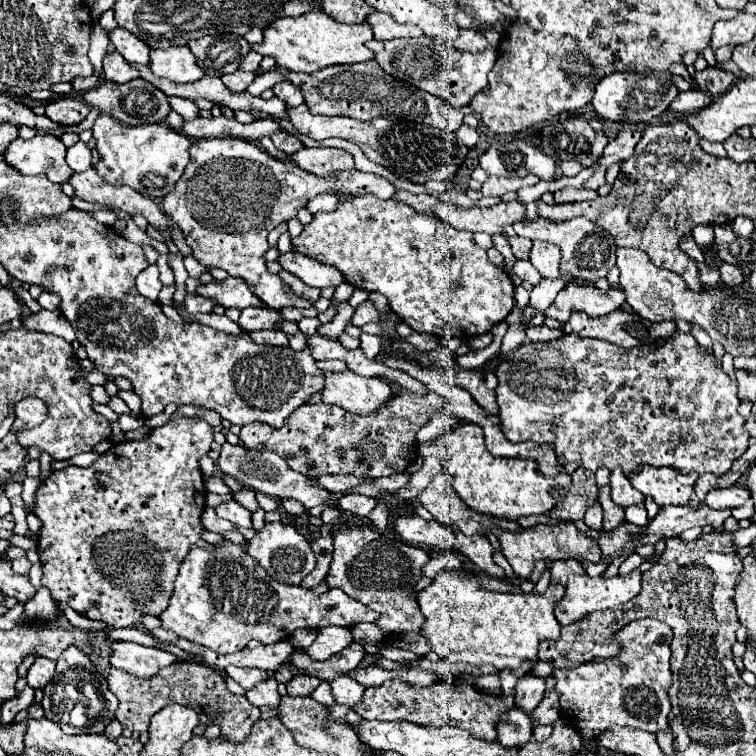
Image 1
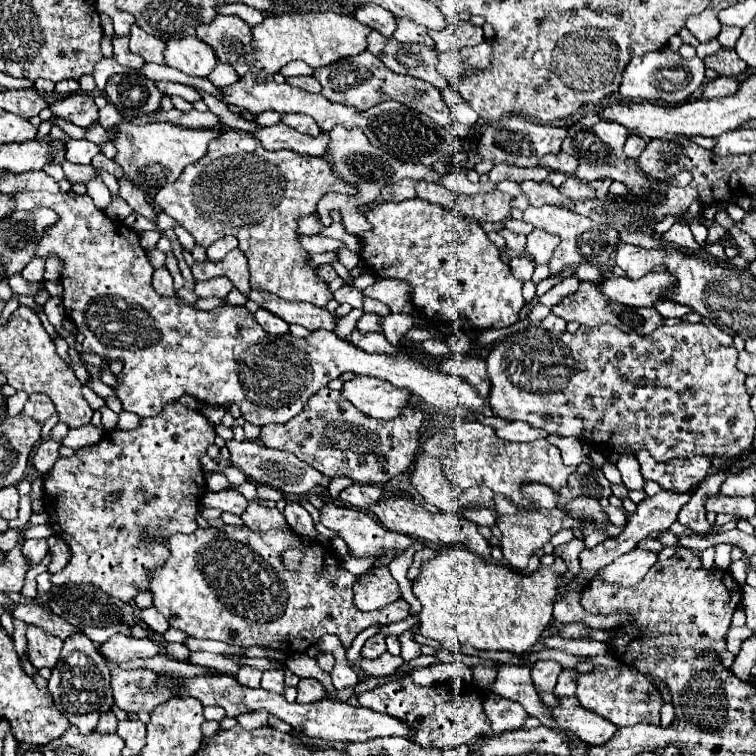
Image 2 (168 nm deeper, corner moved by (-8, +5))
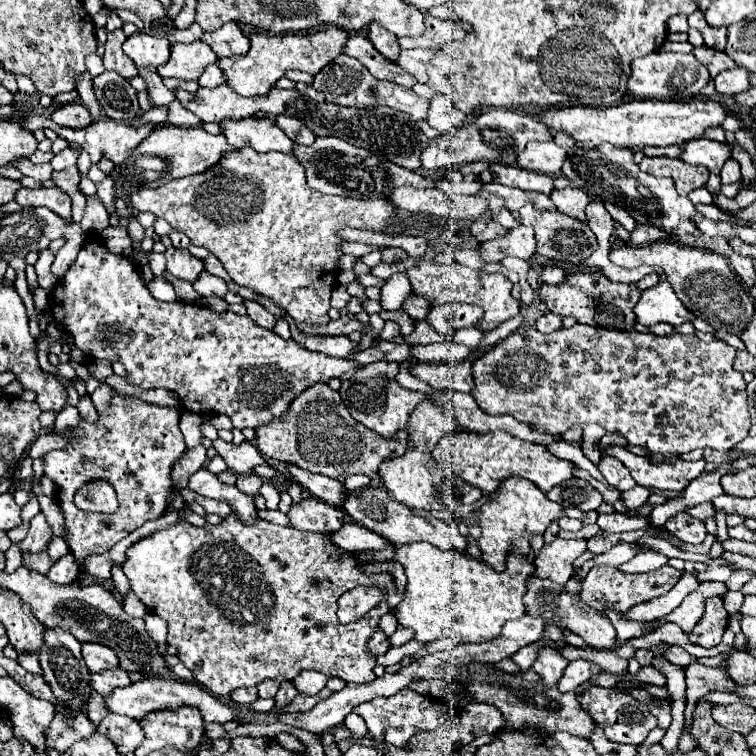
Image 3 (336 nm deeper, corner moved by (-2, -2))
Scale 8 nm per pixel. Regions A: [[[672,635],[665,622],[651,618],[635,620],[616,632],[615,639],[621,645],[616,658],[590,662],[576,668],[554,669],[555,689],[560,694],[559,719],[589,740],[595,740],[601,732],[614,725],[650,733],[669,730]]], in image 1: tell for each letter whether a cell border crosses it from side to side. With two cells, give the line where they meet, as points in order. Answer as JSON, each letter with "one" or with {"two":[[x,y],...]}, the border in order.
{"A":"one"}

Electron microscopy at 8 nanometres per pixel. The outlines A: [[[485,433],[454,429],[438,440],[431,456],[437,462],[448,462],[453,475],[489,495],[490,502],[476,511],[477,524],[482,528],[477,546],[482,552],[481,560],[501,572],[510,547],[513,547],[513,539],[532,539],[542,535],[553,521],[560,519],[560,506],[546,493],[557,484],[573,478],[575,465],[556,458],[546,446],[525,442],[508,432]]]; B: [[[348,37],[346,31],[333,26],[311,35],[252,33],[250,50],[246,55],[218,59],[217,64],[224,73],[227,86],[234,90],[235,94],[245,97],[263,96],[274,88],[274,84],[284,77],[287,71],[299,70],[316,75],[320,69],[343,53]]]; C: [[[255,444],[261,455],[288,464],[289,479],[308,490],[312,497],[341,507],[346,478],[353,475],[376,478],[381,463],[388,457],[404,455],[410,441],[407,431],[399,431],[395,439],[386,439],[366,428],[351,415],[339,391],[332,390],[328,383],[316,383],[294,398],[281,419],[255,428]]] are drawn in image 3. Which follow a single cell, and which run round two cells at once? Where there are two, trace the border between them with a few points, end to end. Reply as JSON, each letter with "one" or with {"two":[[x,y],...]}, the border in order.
{"A":{"two":[[545,493],[526,477],[509,475],[489,495]]},"B":"one","C":{"two":[[288,464],[293,463],[306,470],[337,479],[342,483]]}}

